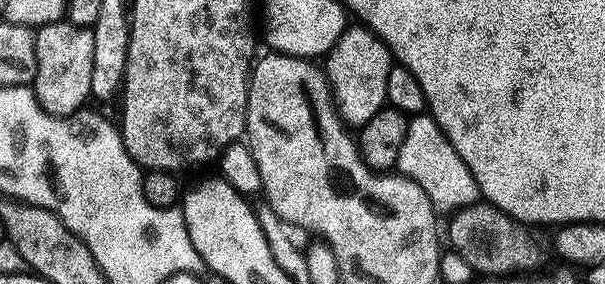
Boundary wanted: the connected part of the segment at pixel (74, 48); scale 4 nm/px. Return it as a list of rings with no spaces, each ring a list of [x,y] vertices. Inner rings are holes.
[[[64,22],[50,24],[35,32],[37,46],[37,78],[33,85],[39,105],[50,116],[69,118],[74,112],[84,111],[92,99],[94,34],[92,29],[79,28]]]

